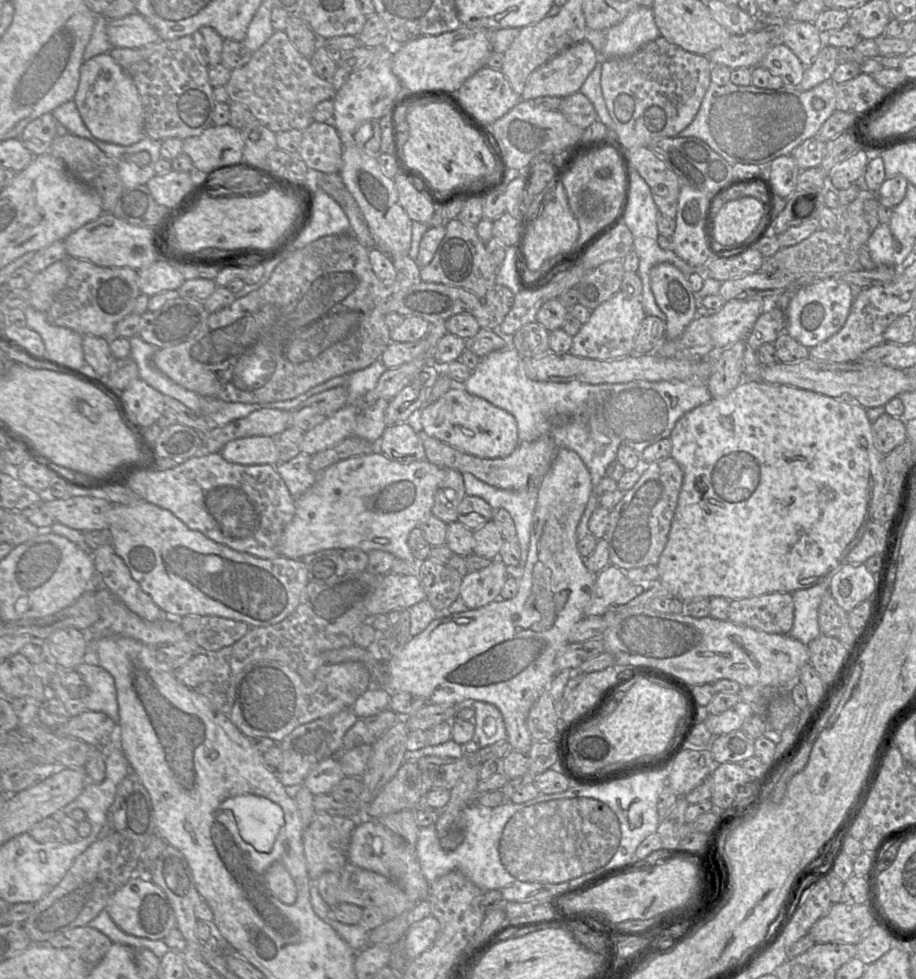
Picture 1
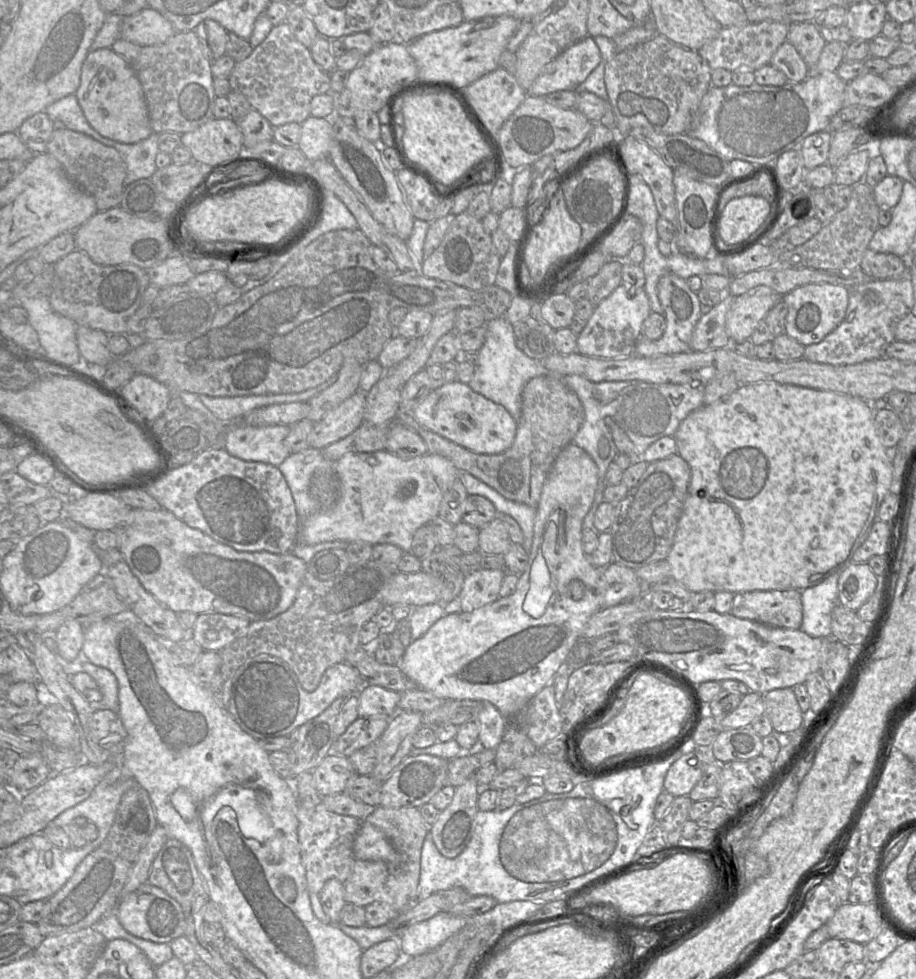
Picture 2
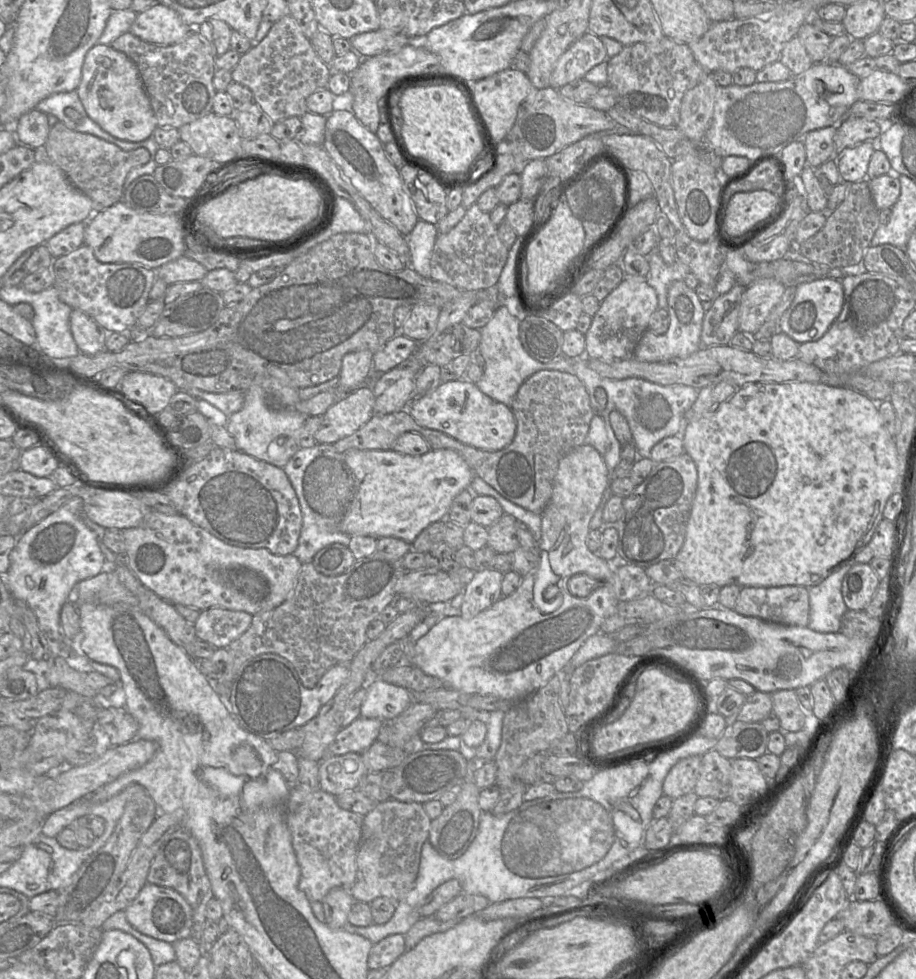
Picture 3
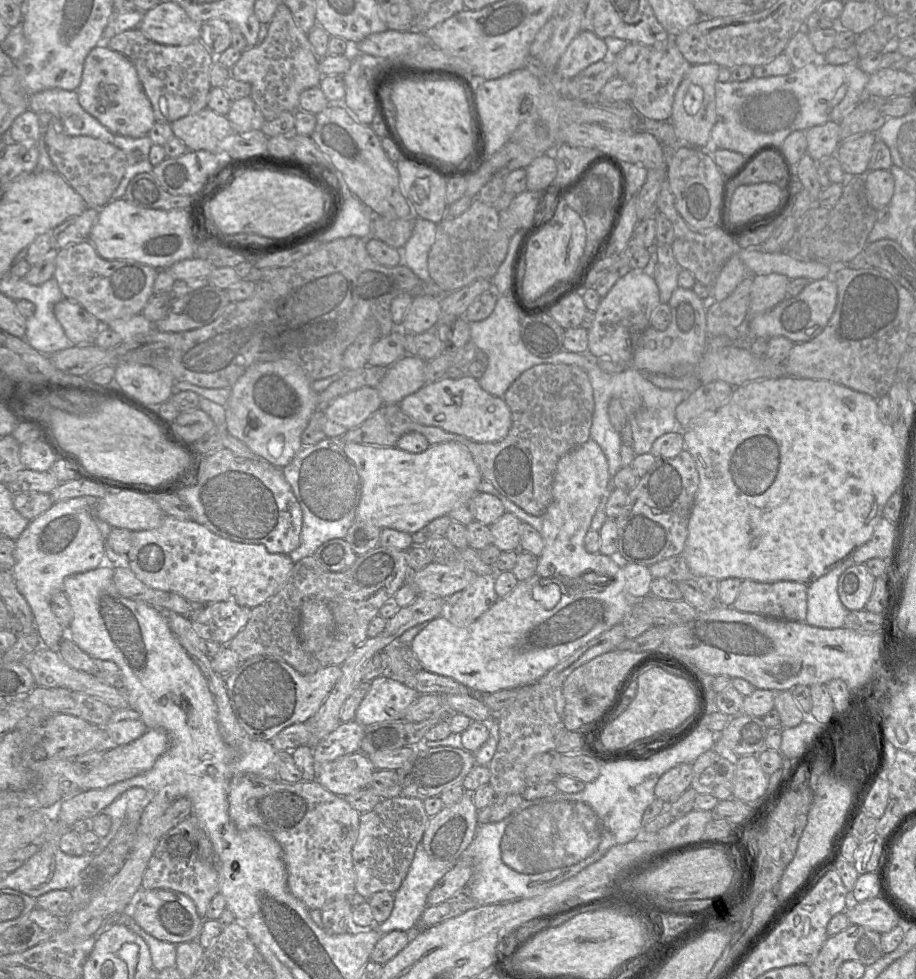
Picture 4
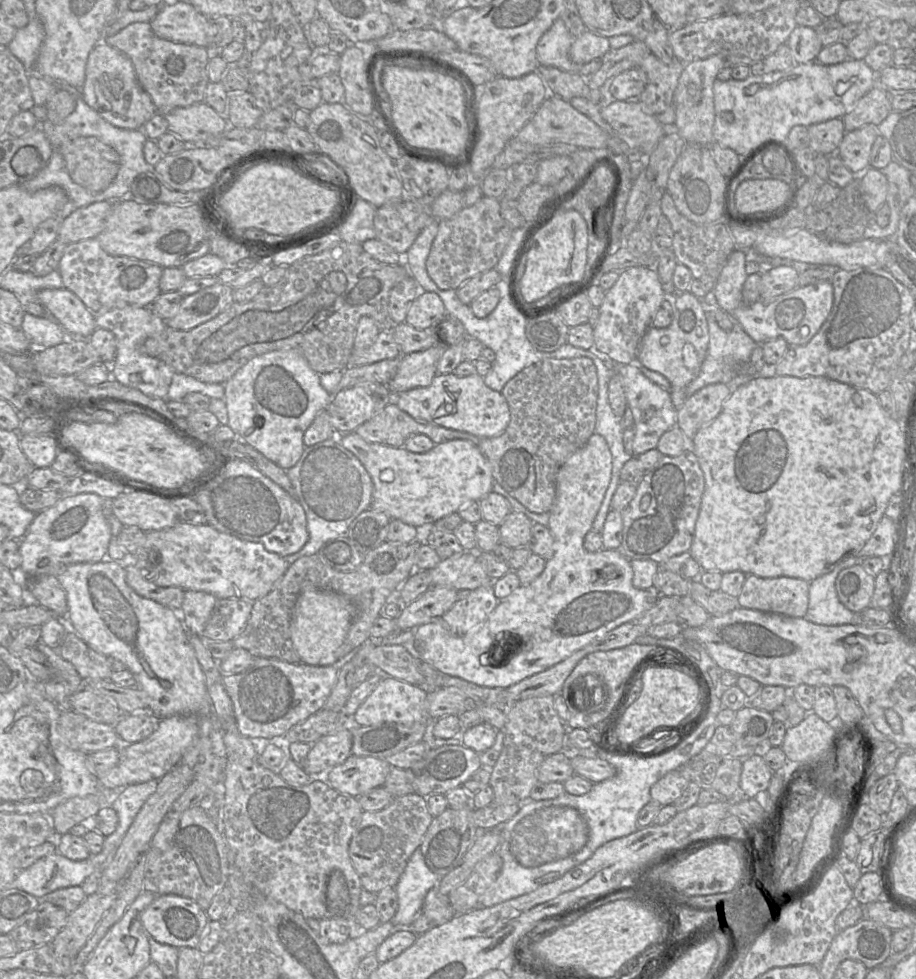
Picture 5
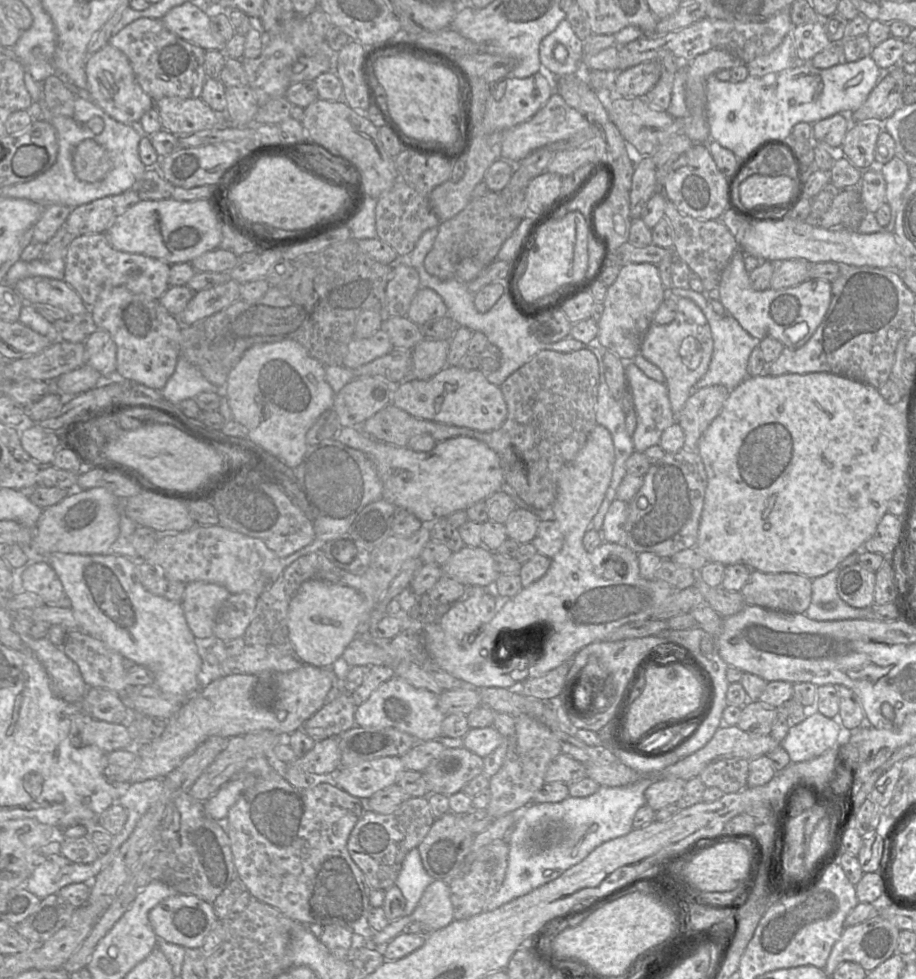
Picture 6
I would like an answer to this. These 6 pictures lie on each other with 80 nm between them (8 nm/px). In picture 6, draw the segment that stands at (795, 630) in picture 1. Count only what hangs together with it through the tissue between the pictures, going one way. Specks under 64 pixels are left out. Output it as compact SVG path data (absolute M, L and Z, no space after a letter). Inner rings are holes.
M852 553L841 561L836 568L827 574L812 579L811 603L805 611L805 615L816 621L833 621L846 619L864 619L865 608L854 608L845 603L837 592L837 578L839 573L846 567L858 562L858 553Z

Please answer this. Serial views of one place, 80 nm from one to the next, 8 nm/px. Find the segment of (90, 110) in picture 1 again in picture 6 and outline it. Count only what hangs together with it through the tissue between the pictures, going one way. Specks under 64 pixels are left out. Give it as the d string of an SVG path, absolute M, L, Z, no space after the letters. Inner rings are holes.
M107 43L89 55L85 70L90 99L118 122L126 125L139 122L142 116L155 106L153 99L139 85L127 56L113 45Z

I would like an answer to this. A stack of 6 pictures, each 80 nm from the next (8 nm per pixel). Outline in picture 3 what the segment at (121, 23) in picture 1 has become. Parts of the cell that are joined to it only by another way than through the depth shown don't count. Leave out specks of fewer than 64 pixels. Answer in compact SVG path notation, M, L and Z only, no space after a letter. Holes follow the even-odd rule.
M156 2L137 14L129 32L152 44L171 45L184 40L192 29L176 11Z

